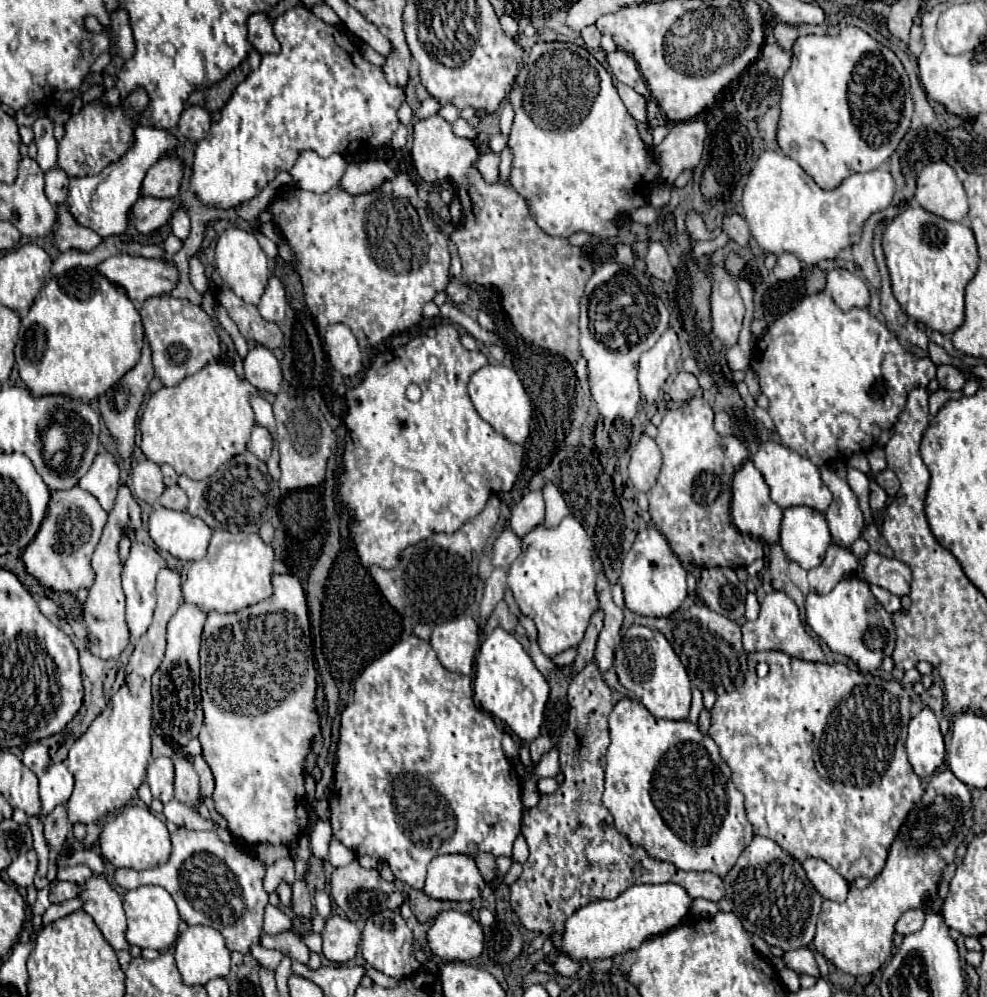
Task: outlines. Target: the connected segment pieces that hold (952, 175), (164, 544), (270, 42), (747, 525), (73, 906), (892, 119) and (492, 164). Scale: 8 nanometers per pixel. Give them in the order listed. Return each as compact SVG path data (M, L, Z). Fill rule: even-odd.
M946 162L928 164L918 176L918 204L944 220L962 222L968 214L968 200L960 178Z
M158 508L150 514L148 526L158 548L172 556L180 560L200 560L206 556L212 530L204 520L198 520L188 512Z
M254 14L248 20L248 40L250 44L260 52L260 54L278 54L280 52L280 44L272 32L272 22L266 20L266 14Z
M750 460L734 474L734 482L732 482L732 522L740 532L756 536L758 540L762 540L766 544L778 542L782 510L770 500L768 486L762 480L762 474L754 468L754 464Z
M74 898L74 900L68 900L68 902L64 902L64 904L52 904L42 917L42 926L40 927L40 930L44 926L60 918L64 918L64 916L76 912L76 910L80 910L82 906L84 906L84 900L82 900L82 898L80 898L80 900Z
M854 26L842 28L836 36L802 36L796 40L792 52L794 60L782 82L782 112L776 136L782 152L792 160L798 160L798 164L824 190L836 188L846 176L854 172L880 168L904 138L914 112L908 74L896 54ZM848 82L852 84L850 100ZM812 142L818 142L820 148L812 148Z
M488 152L488 154L480 154L476 160L476 170L482 174L482 178L490 184L498 182L498 164L500 164L500 154Z

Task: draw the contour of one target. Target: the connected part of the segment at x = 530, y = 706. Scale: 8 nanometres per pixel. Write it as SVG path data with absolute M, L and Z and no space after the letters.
M496 628L482 642L476 658L474 696L480 702L480 706L492 716L506 722L520 740L530 742L540 734L548 694L548 680L534 666L530 654L522 648L516 636L506 632L504 628Z

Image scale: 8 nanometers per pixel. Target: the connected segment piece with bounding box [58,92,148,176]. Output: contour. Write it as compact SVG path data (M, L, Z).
M132 92L130 94L130 108L118 106L116 110L108 110L100 106L98 102L90 102L84 106L76 116L72 116L66 122L66 132L64 138L58 142L58 166L68 174L68 176L92 176L96 172L102 172L110 162L118 160L134 142L134 118L138 118L138 108L146 108L148 96L144 92Z

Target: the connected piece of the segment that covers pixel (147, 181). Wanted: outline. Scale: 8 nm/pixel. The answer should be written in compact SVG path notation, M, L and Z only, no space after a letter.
M162 156L142 182L142 196L152 198L176 198L182 180L182 162L174 156Z

